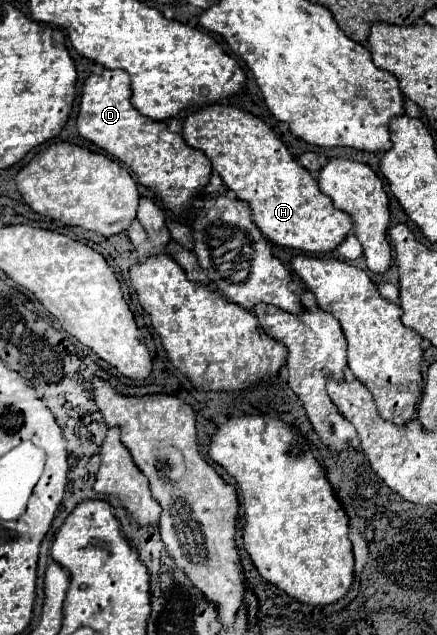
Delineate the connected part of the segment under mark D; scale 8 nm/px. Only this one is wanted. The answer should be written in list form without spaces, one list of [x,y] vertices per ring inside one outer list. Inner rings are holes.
[[[102,68],[100,74],[92,72],[86,78],[76,126],[82,138],[124,162],[140,178],[140,184],[156,192],[170,210],[182,212],[188,208],[190,198],[208,184],[212,166],[206,154],[188,146],[180,134],[172,134],[164,120],[150,120],[130,104],[130,76],[124,70]],[[148,122],[152,122],[152,128],[144,128]]]

